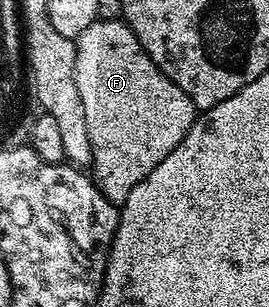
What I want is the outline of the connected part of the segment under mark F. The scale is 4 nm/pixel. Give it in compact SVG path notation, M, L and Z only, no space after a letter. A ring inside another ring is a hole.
M117 19L97 20L82 31L76 43L74 80L78 84L78 96L82 96L82 112L86 116L86 132L90 134L92 149L91 177L106 200L122 204L126 196L141 182L186 136L196 121L196 105L153 64L142 44L134 36L127 22Z

